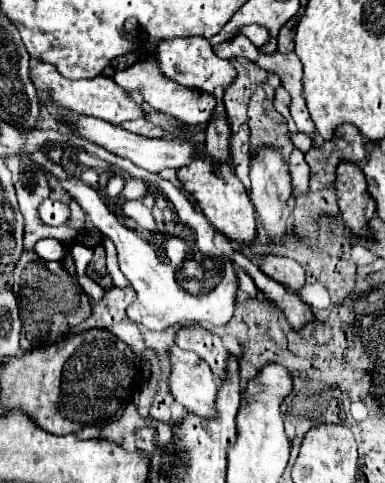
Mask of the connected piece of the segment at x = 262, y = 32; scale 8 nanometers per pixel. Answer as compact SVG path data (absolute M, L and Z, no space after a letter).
M245 26L241 30L241 34L245 34L255 46L265 46L267 40L269 40L269 30L265 26Z

